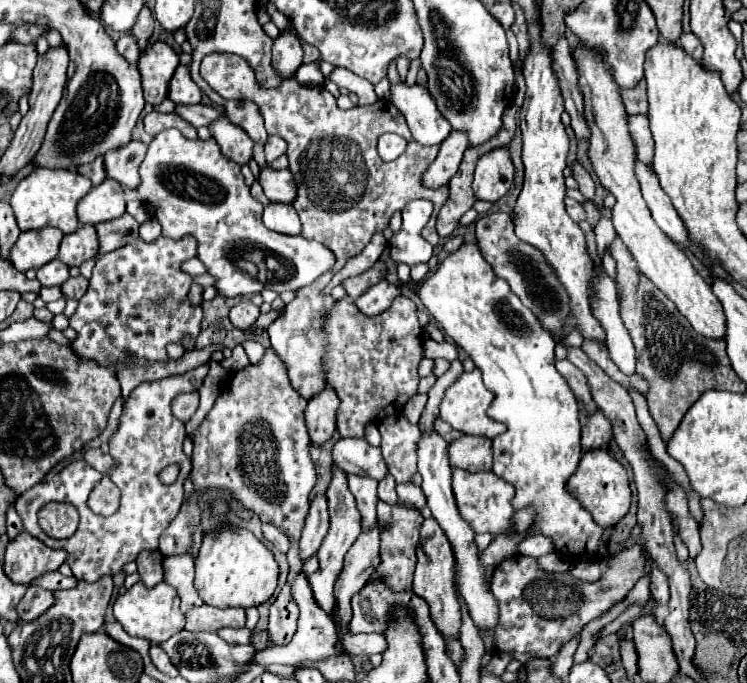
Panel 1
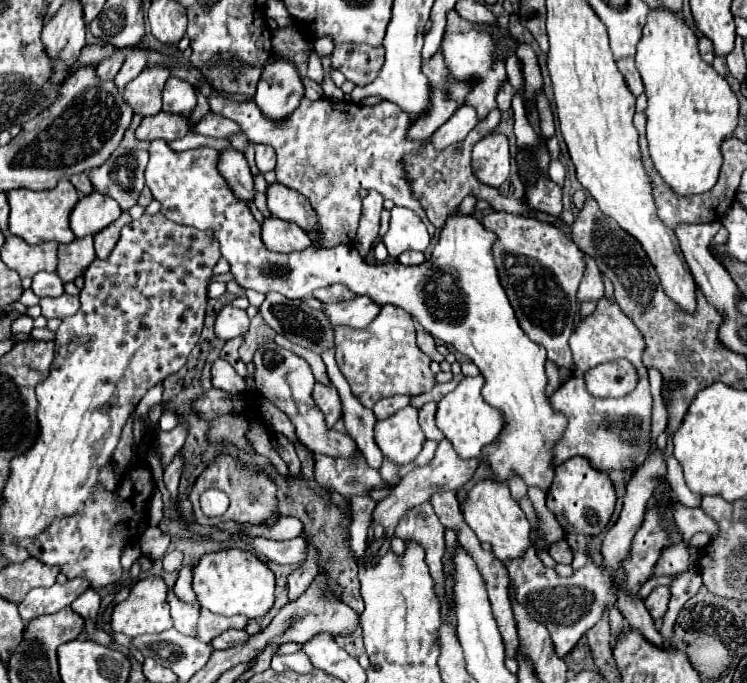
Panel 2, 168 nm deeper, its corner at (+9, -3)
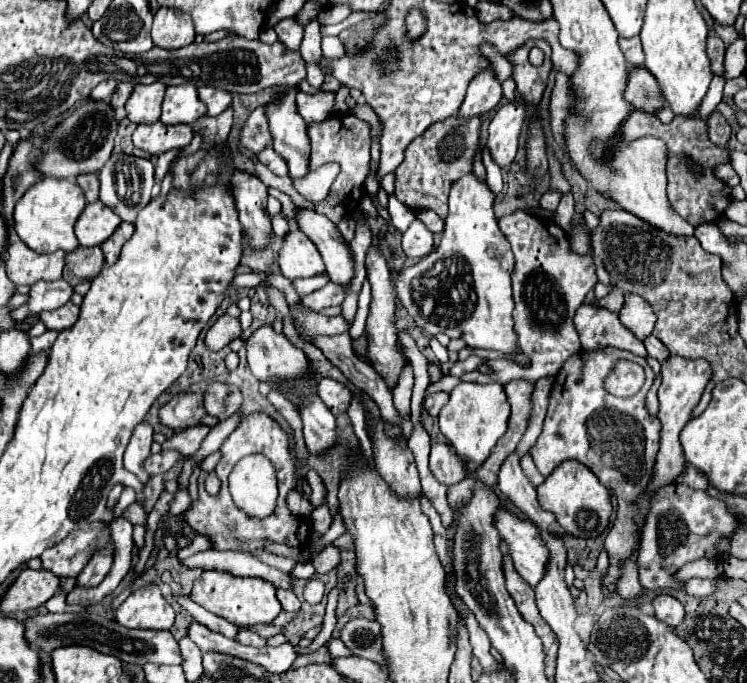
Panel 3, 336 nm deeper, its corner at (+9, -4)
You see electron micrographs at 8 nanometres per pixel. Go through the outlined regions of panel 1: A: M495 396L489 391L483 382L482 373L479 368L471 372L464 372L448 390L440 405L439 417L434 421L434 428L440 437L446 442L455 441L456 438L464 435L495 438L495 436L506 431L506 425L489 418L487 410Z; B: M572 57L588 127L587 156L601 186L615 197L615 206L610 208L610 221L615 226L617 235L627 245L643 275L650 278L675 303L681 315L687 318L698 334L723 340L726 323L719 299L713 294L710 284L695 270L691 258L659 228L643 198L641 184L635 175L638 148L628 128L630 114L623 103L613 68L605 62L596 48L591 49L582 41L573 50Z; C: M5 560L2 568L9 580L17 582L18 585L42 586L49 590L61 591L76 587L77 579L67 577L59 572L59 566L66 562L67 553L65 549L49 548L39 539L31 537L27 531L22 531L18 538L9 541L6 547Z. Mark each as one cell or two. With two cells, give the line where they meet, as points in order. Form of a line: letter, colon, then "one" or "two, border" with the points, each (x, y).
A: two, border (439, 417), (452, 425), (464, 434)
B: one
C: two, border (58, 571), (46, 571), (32, 584)

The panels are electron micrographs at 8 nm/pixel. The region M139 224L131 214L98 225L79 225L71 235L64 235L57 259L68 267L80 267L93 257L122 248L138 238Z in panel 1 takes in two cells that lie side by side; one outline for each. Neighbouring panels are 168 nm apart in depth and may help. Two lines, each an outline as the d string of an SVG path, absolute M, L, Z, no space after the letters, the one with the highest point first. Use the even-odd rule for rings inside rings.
M124 212L123 217L102 222L95 225L95 228L99 242L98 256L100 256L135 241L138 238L139 224L131 214Z
M79 225L71 235L64 235L57 259L68 267L80 267L99 252L98 234L95 226Z

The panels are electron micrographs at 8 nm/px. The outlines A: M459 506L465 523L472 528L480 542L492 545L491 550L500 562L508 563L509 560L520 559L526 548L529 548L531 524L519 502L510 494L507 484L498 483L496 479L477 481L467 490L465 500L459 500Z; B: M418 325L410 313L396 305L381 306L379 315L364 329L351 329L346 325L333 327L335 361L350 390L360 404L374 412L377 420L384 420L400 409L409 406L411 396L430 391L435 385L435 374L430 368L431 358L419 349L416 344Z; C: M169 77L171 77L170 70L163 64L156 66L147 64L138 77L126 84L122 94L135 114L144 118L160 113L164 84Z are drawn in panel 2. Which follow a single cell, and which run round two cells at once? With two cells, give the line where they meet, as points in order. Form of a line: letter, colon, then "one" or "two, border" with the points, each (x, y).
A: one
B: two, border (410, 397), (403, 394), (385, 397), (380, 399), (371, 409)
C: one

